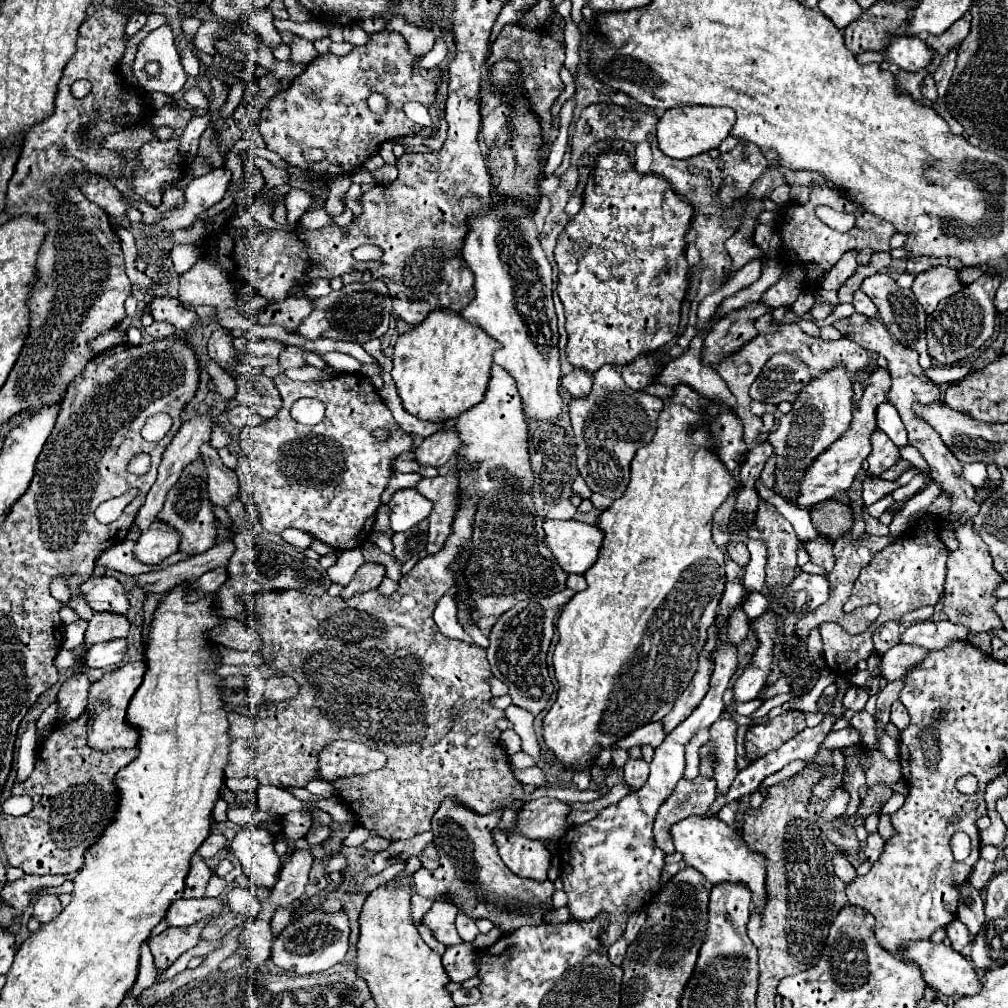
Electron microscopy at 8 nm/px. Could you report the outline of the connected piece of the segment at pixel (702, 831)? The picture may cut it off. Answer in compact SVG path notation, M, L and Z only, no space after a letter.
M688 817L688 819L680 819L678 823L674 823L670 827L670 835L674 839L676 851L684 855L686 865L698 869L706 881L710 881L712 885L724 883L724 881L740 881L746 883L752 891L752 907L756 911L762 911L764 901L766 901L766 889L764 889L764 859L756 853L750 853L744 845L744 841L740 839L740 835L736 835L724 821L720 821L718 817Z

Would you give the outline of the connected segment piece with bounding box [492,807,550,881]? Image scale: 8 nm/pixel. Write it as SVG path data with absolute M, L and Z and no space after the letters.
M506 807L502 823L492 831L502 861L518 877L546 881L550 869L550 853L546 845L542 841L532 841L520 835L520 831L512 825L514 821L516 813L510 807Z

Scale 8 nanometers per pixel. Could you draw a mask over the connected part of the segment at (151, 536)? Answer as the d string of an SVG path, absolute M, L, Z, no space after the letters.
M154 521L148 531L140 535L134 547L134 555L148 565L156 565L168 555L176 553L180 545L180 533L174 527L168 527L164 521Z

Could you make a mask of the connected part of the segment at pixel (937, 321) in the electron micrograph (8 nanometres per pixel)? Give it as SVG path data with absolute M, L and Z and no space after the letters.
M984 273L980 279L976 279L974 283L966 285L956 295L952 295L948 299L942 299L938 303L936 311L928 315L928 319L926 319L928 353L938 363L952 365L952 363L956 363L956 361L972 355L992 335L992 331L994 331L994 319L996 319L994 293L996 293L998 285L1000 285L1000 277Z

